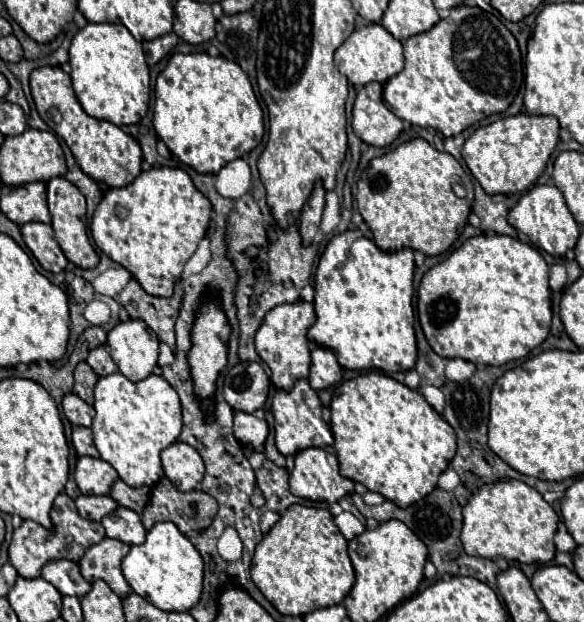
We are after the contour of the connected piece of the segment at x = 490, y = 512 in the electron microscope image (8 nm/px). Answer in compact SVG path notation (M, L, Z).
M501 480L479 488L462 510L461 543L469 556L505 558L519 564L545 564L555 558L553 536L559 516L543 496L521 480Z

